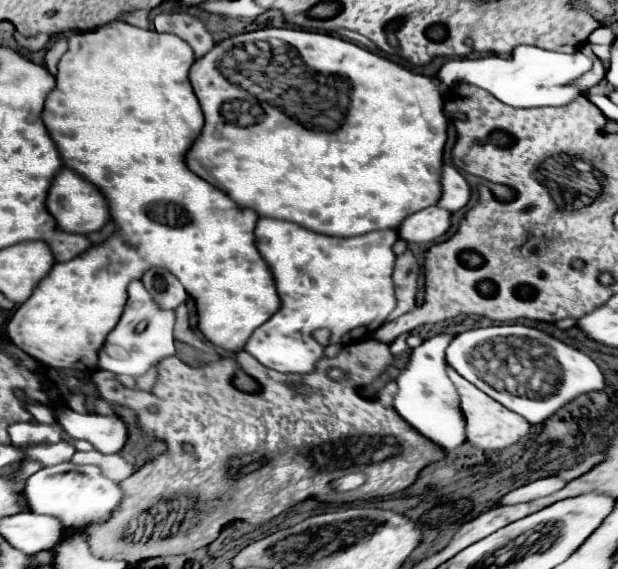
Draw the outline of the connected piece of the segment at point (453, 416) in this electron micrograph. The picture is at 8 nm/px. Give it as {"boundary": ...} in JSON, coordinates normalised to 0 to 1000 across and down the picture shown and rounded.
{"boundary":[[[714,585],[668,613],[659,649],[649,652],[642,663],[646,684],[636,701],[639,722],[681,764],[688,764],[694,775],[707,779],[720,793],[733,793],[752,779],[749,775],[752,740],[749,722],[743,719],[743,691],[736,691],[736,677],[730,677],[730,663],[723,656],[727,641],[720,634],[720,613],[730,603],[730,596],[733,589]]]}

